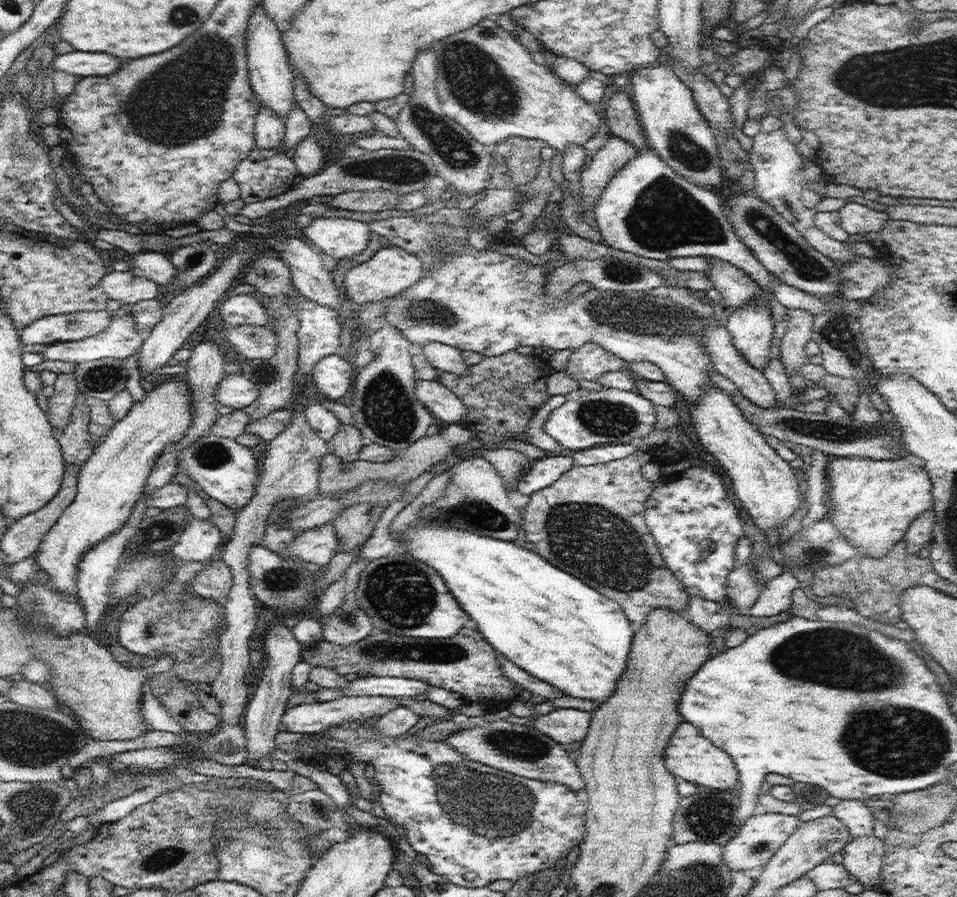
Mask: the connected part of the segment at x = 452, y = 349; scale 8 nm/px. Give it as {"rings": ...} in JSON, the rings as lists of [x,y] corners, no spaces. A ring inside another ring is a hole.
{"rings":[[[427,342],[421,350],[428,362],[440,370],[440,372],[463,375],[468,368],[461,355],[461,350],[452,345],[441,342]]]}

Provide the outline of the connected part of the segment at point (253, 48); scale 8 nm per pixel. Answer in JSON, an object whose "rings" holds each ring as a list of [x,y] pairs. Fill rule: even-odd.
{"rings":[[[259,5],[250,16],[247,32],[247,69],[252,90],[261,102],[260,107],[272,110],[282,122],[286,122],[294,106],[295,84],[292,68],[288,64],[288,52],[282,44],[282,31]]]}

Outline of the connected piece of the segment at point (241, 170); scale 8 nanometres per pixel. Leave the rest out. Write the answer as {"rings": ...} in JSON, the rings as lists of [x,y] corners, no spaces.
{"rings":[[[254,147],[251,153],[238,164],[233,176],[240,187],[240,198],[245,203],[260,202],[280,196],[302,182],[305,177],[297,169],[292,154],[286,151],[278,152],[275,148],[261,149],[258,147]]]}

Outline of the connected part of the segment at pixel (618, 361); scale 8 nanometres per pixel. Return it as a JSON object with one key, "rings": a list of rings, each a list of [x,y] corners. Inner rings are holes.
{"rings":[[[592,341],[584,343],[569,356],[565,372],[574,380],[598,381],[602,373],[624,370],[627,366],[619,356]]]}

